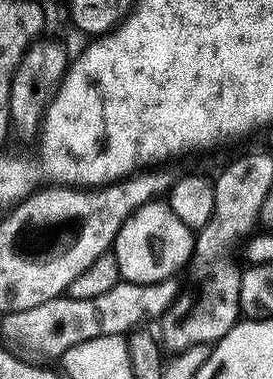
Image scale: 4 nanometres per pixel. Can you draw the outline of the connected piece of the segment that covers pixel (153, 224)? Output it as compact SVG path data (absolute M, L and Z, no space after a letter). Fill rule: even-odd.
M154 199L147 202L143 207L136 209L135 212L130 213L129 218L121 224L117 232L117 238L113 240L111 252L119 263L119 271L123 281L150 285L151 283L159 283L160 281L176 278L178 276L176 273L184 265L186 268L190 264L193 256L194 240L194 230L189 229L187 223L183 223L183 219L179 219L179 215L175 215L175 211L171 211L169 204L164 200Z

